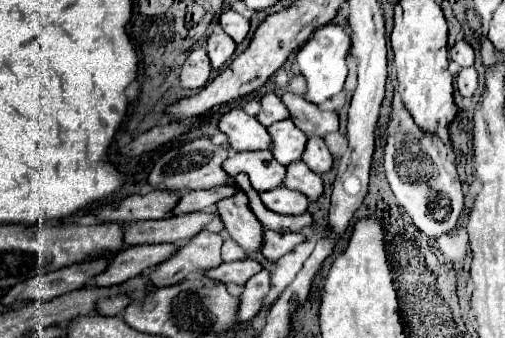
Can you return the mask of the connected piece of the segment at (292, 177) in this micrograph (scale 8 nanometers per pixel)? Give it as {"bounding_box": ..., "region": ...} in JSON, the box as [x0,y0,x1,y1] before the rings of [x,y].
{"bounding_box":[283,162,323,202],"region":[[[293,162],[287,166],[287,178],[283,182],[287,188],[305,194],[311,202],[315,202],[323,194],[323,180],[319,174],[311,172],[305,162]]]}

